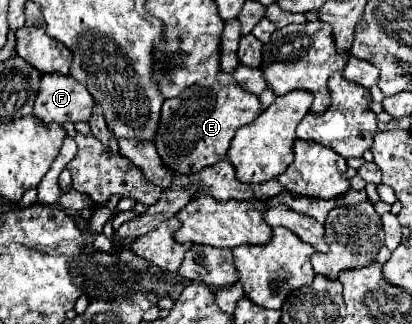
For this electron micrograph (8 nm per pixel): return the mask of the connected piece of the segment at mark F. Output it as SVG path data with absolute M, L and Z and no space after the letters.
M45 74L41 92L37 94L33 114L43 122L89 122L95 100L85 84L75 82L69 75Z

